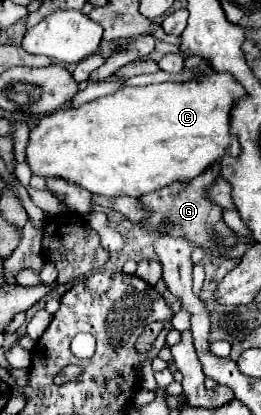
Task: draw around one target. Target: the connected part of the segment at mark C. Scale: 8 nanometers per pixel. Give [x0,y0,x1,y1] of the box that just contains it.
[26,71,244,197]

